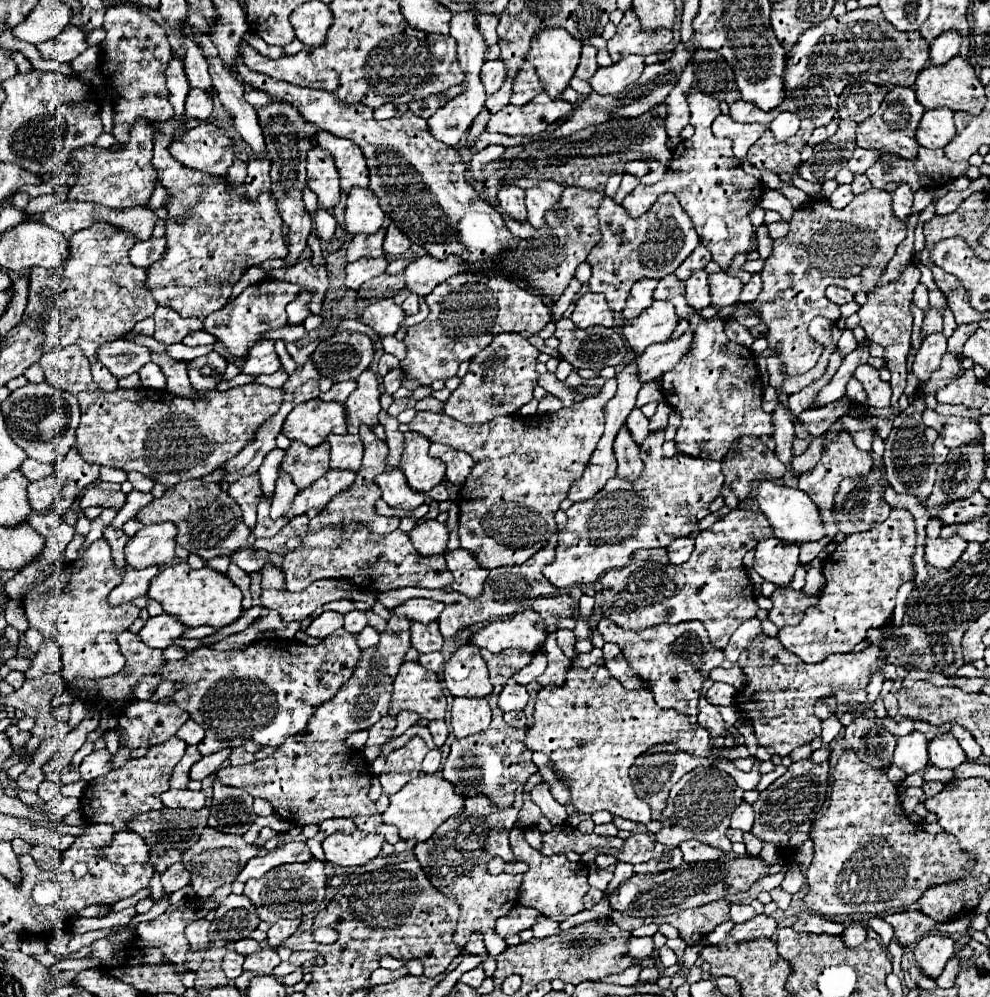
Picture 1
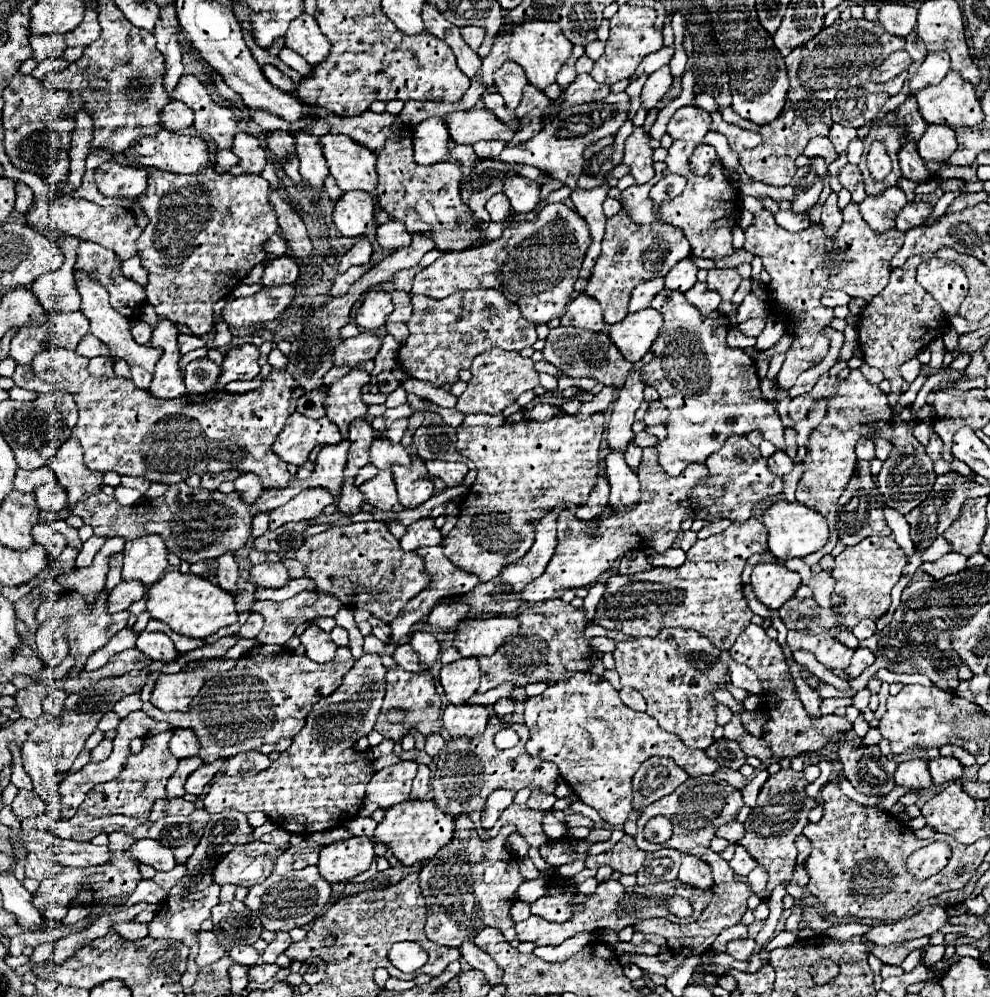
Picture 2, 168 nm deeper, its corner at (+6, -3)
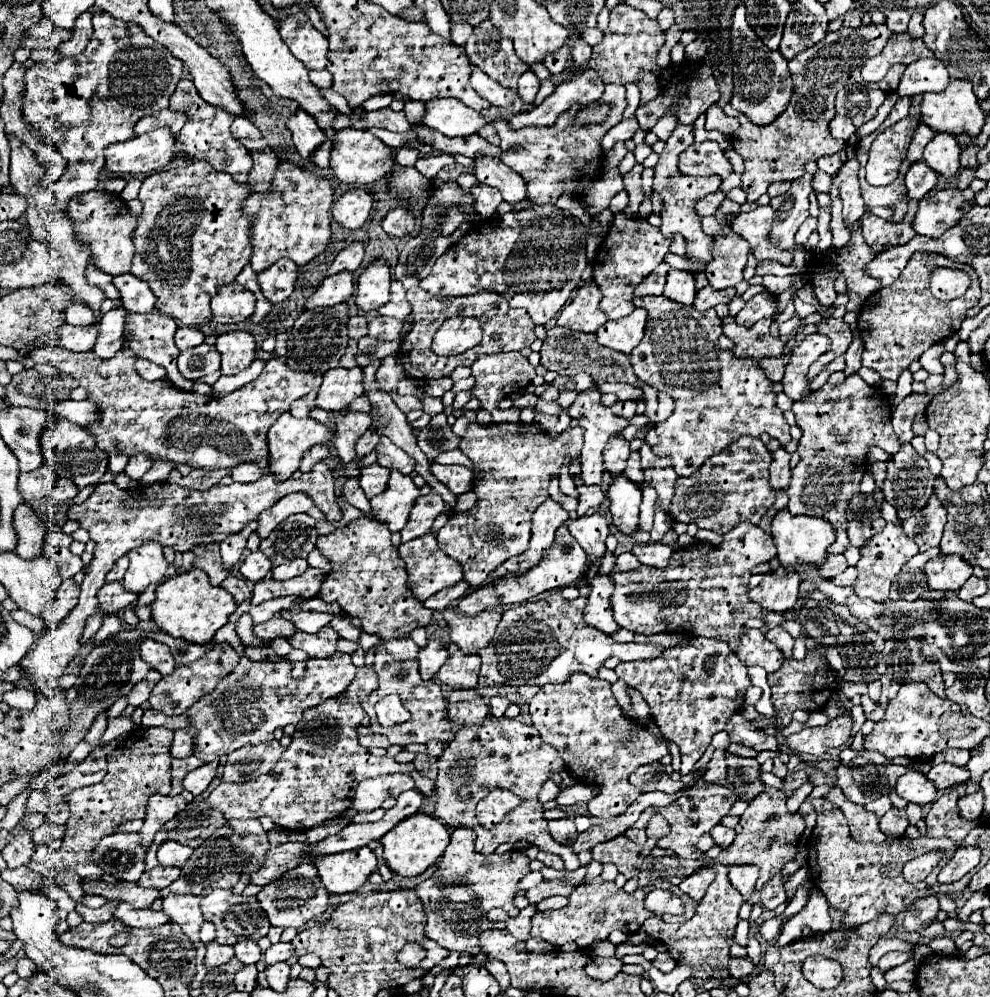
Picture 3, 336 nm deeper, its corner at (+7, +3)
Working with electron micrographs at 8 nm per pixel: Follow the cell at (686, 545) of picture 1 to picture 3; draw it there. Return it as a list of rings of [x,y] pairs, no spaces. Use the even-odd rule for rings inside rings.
[[[647,543],[647,545],[637,545],[633,549],[633,553],[645,565],[651,565],[651,567],[667,567],[669,565],[669,559],[675,553],[675,549],[671,545],[663,545],[663,543]]]

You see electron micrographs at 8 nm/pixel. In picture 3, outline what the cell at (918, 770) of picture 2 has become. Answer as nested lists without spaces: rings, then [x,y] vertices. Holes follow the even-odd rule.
[[[909,769],[905,775],[899,777],[895,791],[899,793],[899,797],[903,797],[909,803],[931,803],[937,799],[937,789],[935,785],[931,785],[931,781],[927,781],[927,777],[919,771]]]

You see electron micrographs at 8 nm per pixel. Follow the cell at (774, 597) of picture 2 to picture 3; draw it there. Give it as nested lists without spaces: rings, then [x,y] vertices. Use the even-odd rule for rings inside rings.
[[[763,573],[761,583],[749,591],[749,599],[759,603],[767,611],[783,613],[795,607],[799,581],[801,579],[797,573],[785,577],[777,577],[775,573]]]

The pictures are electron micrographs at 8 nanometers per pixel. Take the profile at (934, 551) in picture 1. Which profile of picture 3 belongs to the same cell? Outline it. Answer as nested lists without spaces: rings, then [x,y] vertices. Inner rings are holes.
[[[939,555],[925,563],[925,575],[929,579],[929,589],[957,591],[973,575],[973,567],[961,561],[961,557]]]

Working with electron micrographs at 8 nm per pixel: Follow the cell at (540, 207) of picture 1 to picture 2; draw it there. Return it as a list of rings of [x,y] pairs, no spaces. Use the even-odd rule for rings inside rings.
[[[512,175],[504,179],[504,195],[512,205],[512,211],[530,213],[540,201],[540,185],[526,177]]]

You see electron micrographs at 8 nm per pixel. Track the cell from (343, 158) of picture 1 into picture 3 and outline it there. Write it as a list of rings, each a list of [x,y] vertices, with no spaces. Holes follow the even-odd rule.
[[[341,129],[333,135],[333,149],[331,149],[331,171],[341,183],[349,185],[369,185],[383,179],[393,165],[395,149],[387,147],[381,139],[377,139],[371,131],[361,129]]]

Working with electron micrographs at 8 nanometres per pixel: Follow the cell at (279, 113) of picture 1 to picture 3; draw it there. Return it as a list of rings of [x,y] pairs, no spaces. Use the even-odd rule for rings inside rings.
[[[287,259],[277,261],[267,271],[259,273],[257,281],[259,281],[259,287],[261,287],[263,295],[267,297],[267,301],[271,301],[271,303],[285,301],[295,289],[297,265]]]

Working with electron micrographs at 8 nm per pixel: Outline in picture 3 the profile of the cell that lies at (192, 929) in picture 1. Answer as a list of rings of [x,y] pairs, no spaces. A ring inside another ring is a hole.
[[[217,941],[207,943],[207,955],[205,955],[205,967],[219,967],[227,963],[233,957],[233,947],[229,945],[219,945]]]

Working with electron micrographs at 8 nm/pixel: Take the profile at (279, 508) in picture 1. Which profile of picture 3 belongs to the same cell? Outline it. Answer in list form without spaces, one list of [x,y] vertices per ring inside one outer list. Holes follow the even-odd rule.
[[[47,345],[47,347],[39,347],[35,349],[35,353],[29,353],[31,359],[35,363],[47,363],[53,365],[55,369],[59,369],[61,373],[71,375],[79,387],[87,389],[87,403],[93,403],[97,407],[97,417],[93,423],[85,425],[87,433],[91,433],[99,445],[99,449],[103,449],[103,453],[123,453],[127,457],[135,457],[139,453],[147,453],[153,461],[171,461],[175,465],[187,463],[195,469],[207,469],[207,471],[215,471],[215,469],[233,469],[239,463],[251,461],[257,463],[259,469],[263,469],[263,473],[269,473],[269,453],[267,453],[267,429],[277,421],[277,417],[285,411],[289,411],[289,407],[293,405],[293,401],[297,401],[299,397],[307,395],[313,389],[319,389],[321,385],[321,375],[313,375],[313,373],[299,373],[287,367],[285,357],[271,357],[261,375],[257,379],[253,379],[251,383],[243,385],[241,389],[215,399],[213,395],[199,395],[193,391],[181,391],[165,381],[155,381],[155,383],[147,383],[145,379],[141,379],[135,373],[135,353],[131,353],[131,349],[127,351],[119,351],[113,359],[99,359],[93,351],[87,353],[75,353],[75,351],[67,351],[63,347],[57,345]]]

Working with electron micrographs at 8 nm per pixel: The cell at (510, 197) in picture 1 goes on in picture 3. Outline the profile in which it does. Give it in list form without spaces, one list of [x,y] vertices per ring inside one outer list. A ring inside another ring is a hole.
[[[483,183],[475,185],[473,199],[475,199],[475,211],[483,217],[491,217],[497,211],[499,203],[503,201],[503,197],[499,197],[497,189],[491,189],[489,185],[483,185]]]

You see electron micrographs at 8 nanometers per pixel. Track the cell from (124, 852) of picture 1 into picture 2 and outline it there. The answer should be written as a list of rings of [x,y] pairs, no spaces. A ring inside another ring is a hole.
[[[140,839],[136,841],[128,851],[128,857],[136,857],[140,863],[150,863],[156,871],[170,871],[174,869],[178,863],[174,859],[172,849],[164,847],[160,841],[152,841],[152,839]]]

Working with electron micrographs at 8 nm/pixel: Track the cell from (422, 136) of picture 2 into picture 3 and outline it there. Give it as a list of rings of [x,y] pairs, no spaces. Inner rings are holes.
[[[399,147],[397,149],[397,155],[395,155],[395,161],[403,167],[409,167],[409,165],[415,165],[415,161],[421,157],[421,151],[415,149],[415,147]]]

